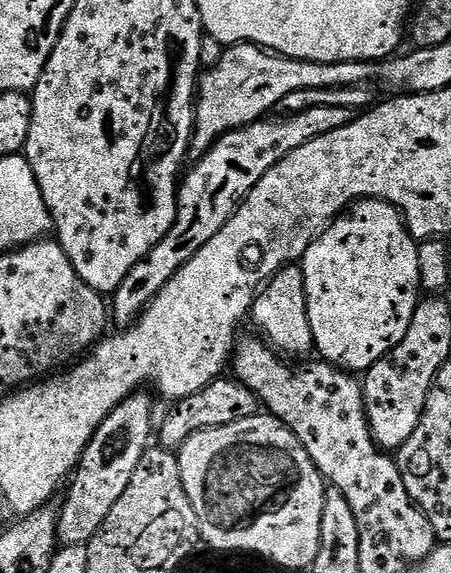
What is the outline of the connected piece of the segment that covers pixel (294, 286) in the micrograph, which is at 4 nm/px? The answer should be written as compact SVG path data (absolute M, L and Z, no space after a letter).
M301 264L285 265L254 296L252 322L267 345L286 359L306 359L315 352L312 323L308 323L308 299Z

